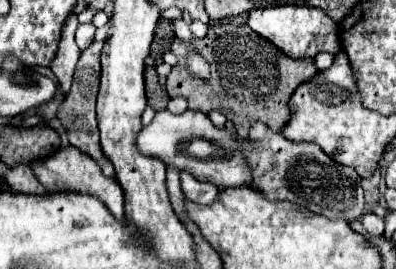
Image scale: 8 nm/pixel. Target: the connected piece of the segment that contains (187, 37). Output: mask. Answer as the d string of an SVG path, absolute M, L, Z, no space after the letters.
M177 19L177 21L173 21L173 31L175 31L177 39L179 39L179 41L183 41L183 43L193 43L193 41L197 39L197 37L191 33L189 25L187 25L183 19Z

